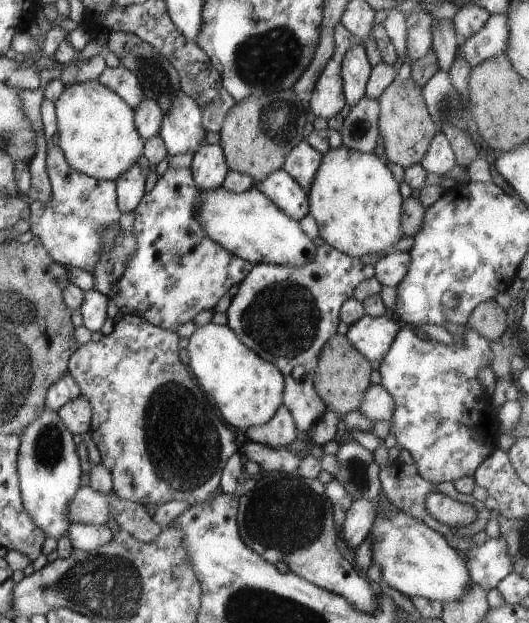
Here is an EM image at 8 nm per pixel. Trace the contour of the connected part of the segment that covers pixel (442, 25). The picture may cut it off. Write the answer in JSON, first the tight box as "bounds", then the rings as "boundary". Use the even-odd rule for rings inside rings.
{"bounds":[431,18,458,71],"boundary":[[[433,18],[431,36],[433,36],[431,51],[435,52],[439,68],[449,71],[453,66],[458,44],[457,32],[452,19]]]}

